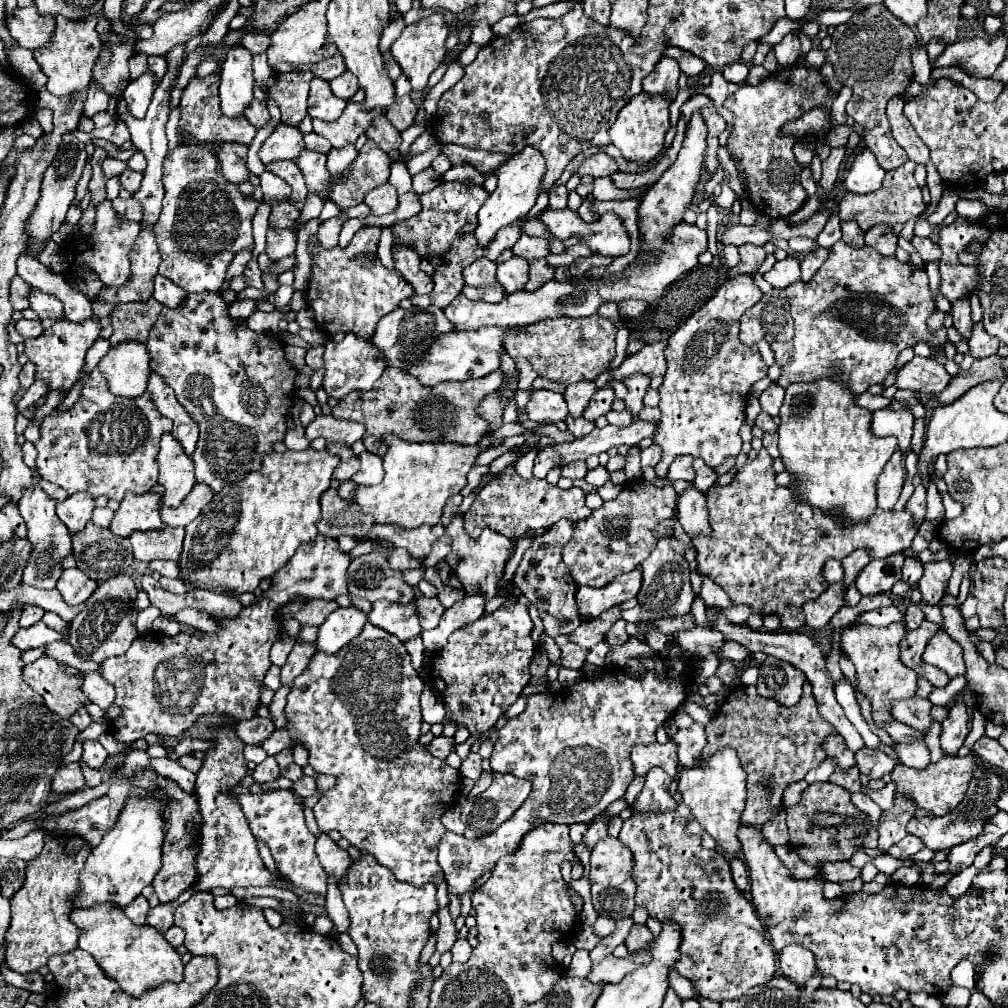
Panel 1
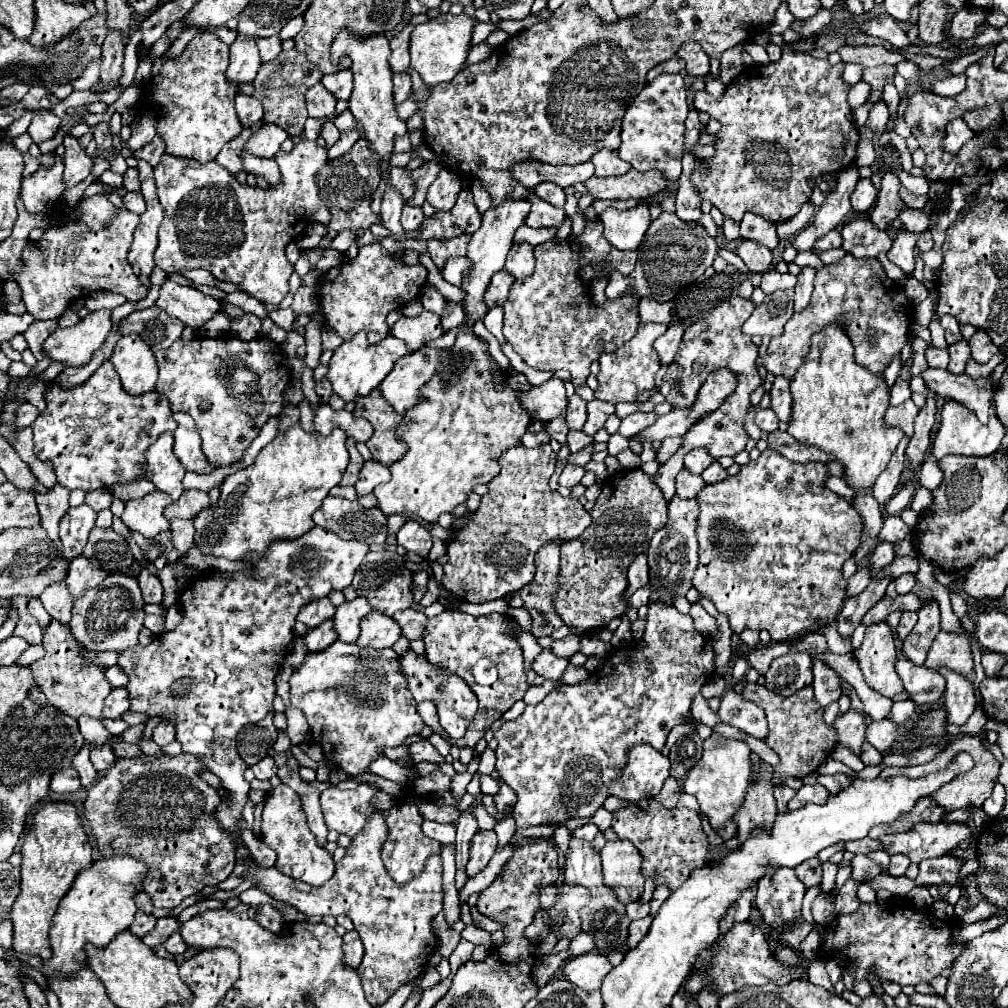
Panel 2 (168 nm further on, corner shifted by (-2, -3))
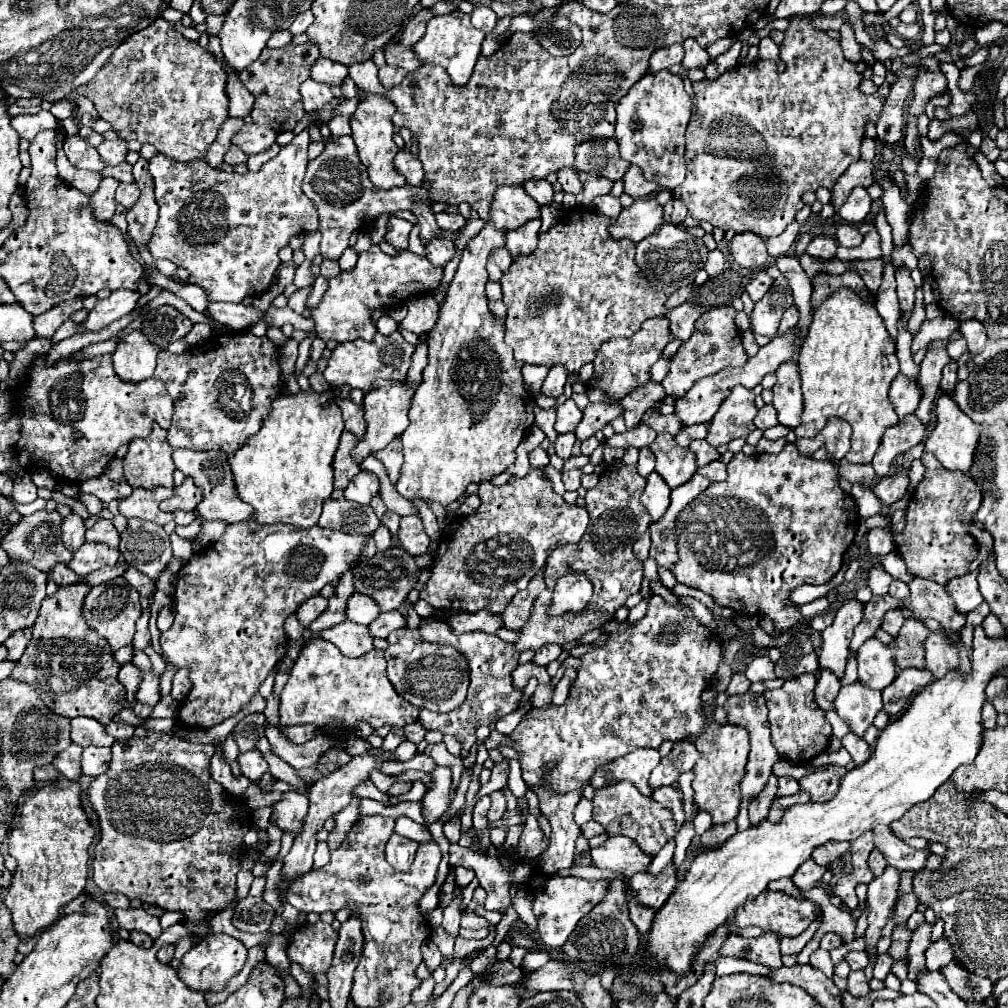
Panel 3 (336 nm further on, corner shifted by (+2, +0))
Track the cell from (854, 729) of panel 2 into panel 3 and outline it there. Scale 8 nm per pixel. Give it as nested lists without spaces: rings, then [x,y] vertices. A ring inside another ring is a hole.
[[[854,682],[840,688],[834,704],[838,716],[850,726],[850,730],[856,736],[862,736],[864,730],[872,724],[874,716],[882,710],[882,692]]]

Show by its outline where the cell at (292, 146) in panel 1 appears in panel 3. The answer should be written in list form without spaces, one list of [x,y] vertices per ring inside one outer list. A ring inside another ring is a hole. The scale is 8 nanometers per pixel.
[[[244,124],[240,128],[240,132],[232,138],[232,144],[236,144],[242,152],[250,154],[258,154],[268,150],[276,140],[276,134],[272,132],[272,128],[266,126],[258,126],[258,124]]]

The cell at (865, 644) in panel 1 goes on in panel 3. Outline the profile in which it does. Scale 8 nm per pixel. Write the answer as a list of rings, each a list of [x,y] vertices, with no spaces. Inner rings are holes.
[[[876,638],[866,640],[858,654],[858,680],[874,690],[884,690],[896,678],[896,664],[892,650]]]

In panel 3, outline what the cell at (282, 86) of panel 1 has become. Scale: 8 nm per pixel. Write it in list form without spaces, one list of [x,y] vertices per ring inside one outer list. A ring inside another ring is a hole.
[[[306,42],[306,44],[288,44],[286,48],[264,48],[260,58],[250,64],[250,68],[244,68],[238,76],[242,80],[242,84],[254,94],[256,102],[254,108],[250,112],[252,120],[256,124],[264,124],[270,126],[274,132],[284,132],[284,130],[294,130],[296,122],[302,120],[302,116],[306,114],[302,108],[302,100],[300,100],[300,84],[310,78],[310,68],[312,64],[318,60],[320,50],[318,46]]]

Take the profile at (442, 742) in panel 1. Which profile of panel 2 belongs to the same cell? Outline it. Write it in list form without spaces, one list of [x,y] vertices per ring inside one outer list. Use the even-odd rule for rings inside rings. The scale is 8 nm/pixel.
[[[418,741],[418,743],[410,745],[410,753],[412,753],[414,763],[420,763],[420,761],[430,761],[430,763],[438,763],[438,765],[444,763],[444,757],[436,751],[436,747],[430,741]]]

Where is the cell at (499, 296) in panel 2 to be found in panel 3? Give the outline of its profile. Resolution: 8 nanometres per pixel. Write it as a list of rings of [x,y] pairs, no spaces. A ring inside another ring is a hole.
[[[500,246],[500,248],[492,250],[492,254],[490,254],[490,258],[488,258],[486,270],[488,270],[488,274],[490,274],[492,280],[500,280],[502,272],[504,272],[506,268],[510,268],[510,264],[512,264],[512,256],[510,256],[508,248],[506,248],[506,246]]]

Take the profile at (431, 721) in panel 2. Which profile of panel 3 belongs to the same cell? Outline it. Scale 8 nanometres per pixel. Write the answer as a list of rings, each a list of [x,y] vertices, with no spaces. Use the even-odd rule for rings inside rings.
[[[424,618],[420,624],[420,634],[422,638],[438,644],[450,644],[464,652],[464,656],[470,662],[470,688],[468,696],[462,702],[460,708],[456,708],[452,714],[432,714],[430,710],[420,710],[418,722],[426,730],[438,730],[442,734],[452,734],[458,738],[464,750],[470,750],[472,744],[476,742],[476,730],[480,726],[490,726],[498,722],[502,716],[514,712],[518,708],[518,702],[522,698],[522,692],[512,688],[512,670],[518,666],[518,652],[510,648],[510,642],[500,640],[494,634],[484,634],[484,632],[468,632],[462,636],[456,636],[452,628],[442,622],[442,620],[428,620]]]

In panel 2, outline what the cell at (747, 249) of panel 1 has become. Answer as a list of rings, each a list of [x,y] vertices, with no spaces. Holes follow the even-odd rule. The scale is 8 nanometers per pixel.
[[[742,241],[736,249],[736,253],[740,255],[740,259],[748,265],[748,269],[752,273],[760,273],[766,271],[768,265],[772,263],[772,251],[768,247],[764,247],[758,241]]]

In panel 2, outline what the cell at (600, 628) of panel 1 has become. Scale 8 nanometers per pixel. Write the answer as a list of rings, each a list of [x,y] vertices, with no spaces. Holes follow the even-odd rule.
[[[568,635],[564,639],[558,639],[558,641],[552,643],[552,651],[558,657],[572,657],[574,653],[580,651],[580,639],[574,637],[574,635]]]

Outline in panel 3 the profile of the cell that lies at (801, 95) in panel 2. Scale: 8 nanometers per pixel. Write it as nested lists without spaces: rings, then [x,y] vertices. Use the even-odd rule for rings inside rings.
[[[792,18],[786,32],[784,32],[784,42],[780,44],[780,62],[784,64],[784,70],[778,70],[776,62],[770,60],[754,60],[750,64],[738,64],[736,68],[720,74],[716,80],[704,78],[700,82],[694,82],[694,102],[696,102],[696,116],[690,120],[688,124],[688,132],[686,132],[686,180],[682,186],[672,190],[672,196],[682,200],[688,208],[688,214],[698,220],[698,222],[710,222],[714,228],[722,228],[726,230],[734,230],[734,232],[754,232],[762,238],[770,238],[770,236],[780,236],[786,226],[794,220],[796,212],[804,206],[802,204],[802,194],[808,190],[818,190],[820,186],[832,190],[836,180],[846,172],[846,168],[852,162],[860,160],[860,144],[864,140],[864,128],[866,124],[876,124],[880,120],[880,114],[884,110],[884,98],[876,92],[876,94],[864,94],[860,92],[860,82],[864,80],[862,74],[856,72],[856,66],[852,62],[848,62],[840,50],[840,42],[832,40],[826,32],[816,30],[812,26],[810,18]]]

